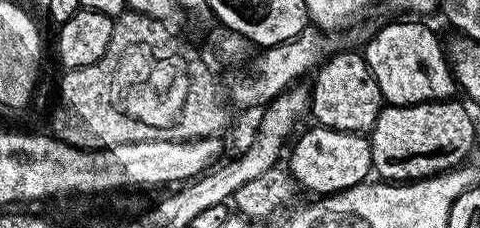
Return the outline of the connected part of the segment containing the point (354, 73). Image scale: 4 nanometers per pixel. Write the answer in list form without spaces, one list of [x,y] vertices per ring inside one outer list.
[[[338,51],[316,66],[311,88],[311,117],[318,125],[325,125],[335,131],[368,134],[375,119],[381,114],[383,98],[379,83],[371,75],[364,56],[360,52]]]

